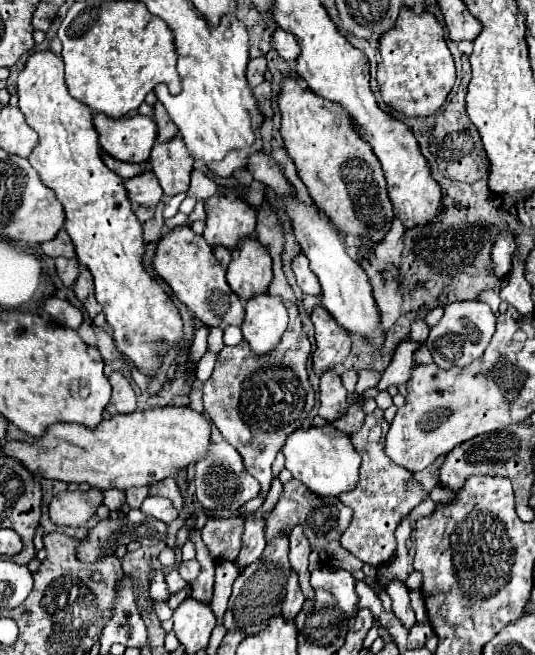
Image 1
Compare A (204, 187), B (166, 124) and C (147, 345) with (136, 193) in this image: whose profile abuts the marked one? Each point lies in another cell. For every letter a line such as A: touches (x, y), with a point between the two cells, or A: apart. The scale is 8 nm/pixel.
A: apart
B: apart
C: touches (127, 194)

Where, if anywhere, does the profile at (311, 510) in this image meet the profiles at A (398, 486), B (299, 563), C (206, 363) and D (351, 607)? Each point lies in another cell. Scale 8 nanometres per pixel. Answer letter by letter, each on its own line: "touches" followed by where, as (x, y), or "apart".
A: touches (345, 529)
B: touches (304, 534)
C: apart
D: touches (337, 567)

